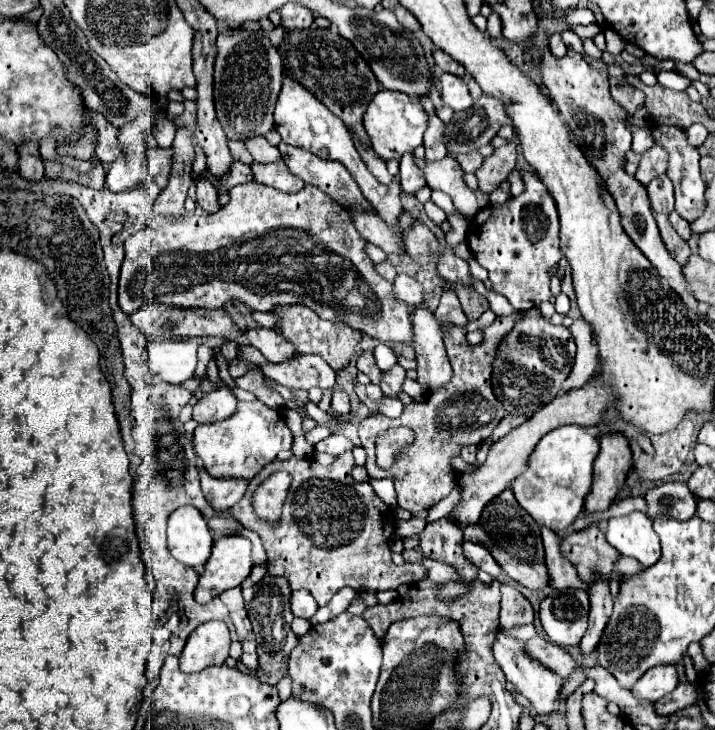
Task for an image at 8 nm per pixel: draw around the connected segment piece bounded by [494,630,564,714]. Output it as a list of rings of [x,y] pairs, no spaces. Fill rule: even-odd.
[[[498,632],[496,640],[494,640],[494,658],[500,664],[502,672],[506,674],[506,678],[530,700],[530,704],[534,706],[534,710],[538,714],[550,714],[554,710],[554,702],[560,690],[560,684],[564,682],[560,676],[556,676],[556,672],[552,672],[550,668],[546,668],[544,664],[540,664],[536,658],[528,656],[524,650],[524,642],[518,638],[512,638],[506,632]]]

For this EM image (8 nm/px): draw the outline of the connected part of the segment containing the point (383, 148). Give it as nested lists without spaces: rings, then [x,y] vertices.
[[[380,90],[372,98],[372,104],[368,104],[368,110],[364,112],[364,128],[370,136],[374,152],[380,158],[400,160],[402,154],[414,152],[414,148],[422,146],[422,138],[428,128],[428,114],[416,98],[394,90]]]

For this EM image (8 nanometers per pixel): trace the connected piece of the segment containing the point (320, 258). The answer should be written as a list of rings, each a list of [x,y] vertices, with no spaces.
[[[252,180],[248,184],[234,186],[230,190],[230,202],[216,214],[152,214],[140,232],[126,238],[126,258],[120,270],[118,302],[126,314],[136,312],[146,302],[220,310],[230,300],[238,300],[260,312],[300,302],[316,310],[320,318],[344,322],[384,344],[402,342],[414,346],[412,310],[394,296],[394,286],[374,272],[372,260],[364,254],[364,244],[366,242],[360,240],[356,228],[352,228],[348,212],[344,212],[334,198],[320,192],[320,188],[306,186],[298,194],[284,194]]]

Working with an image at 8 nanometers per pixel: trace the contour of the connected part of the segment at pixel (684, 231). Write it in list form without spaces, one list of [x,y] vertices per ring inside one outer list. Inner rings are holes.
[[[672,212],[672,214],[670,214],[670,222],[676,226],[678,234],[680,234],[684,240],[688,240],[688,238],[690,238],[690,234],[692,234],[692,232],[690,232],[690,224],[688,224],[682,216],[678,216],[676,212]]]

